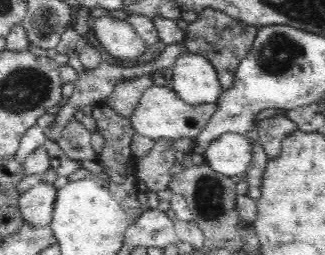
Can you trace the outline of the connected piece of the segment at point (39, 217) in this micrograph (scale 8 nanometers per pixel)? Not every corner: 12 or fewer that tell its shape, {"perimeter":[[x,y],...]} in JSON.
{"perimeter":[[41,183],[21,194],[25,222],[49,226],[57,189]]}

